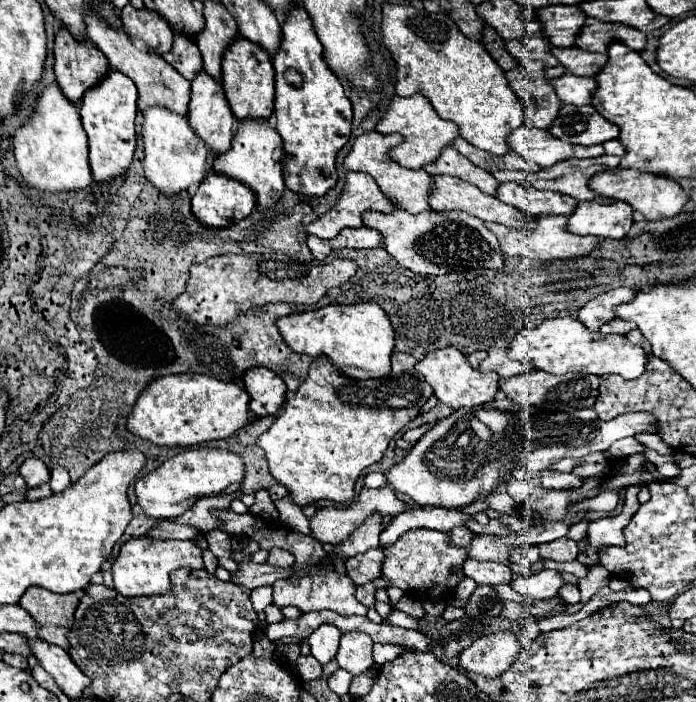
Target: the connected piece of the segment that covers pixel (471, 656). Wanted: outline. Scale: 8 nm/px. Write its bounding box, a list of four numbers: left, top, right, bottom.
[459,632,521,678]

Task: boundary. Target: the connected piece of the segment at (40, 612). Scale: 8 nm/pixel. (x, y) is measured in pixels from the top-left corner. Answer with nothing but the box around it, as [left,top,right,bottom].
[19,586,79,650]

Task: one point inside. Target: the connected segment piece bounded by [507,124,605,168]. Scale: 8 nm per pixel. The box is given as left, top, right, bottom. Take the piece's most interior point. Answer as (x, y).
(539, 146)

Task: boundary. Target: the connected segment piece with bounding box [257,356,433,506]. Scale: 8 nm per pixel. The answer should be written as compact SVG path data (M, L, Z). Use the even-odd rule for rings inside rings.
M319 356L311 364L307 380L299 386L295 396L285 402L281 414L275 418L273 426L261 434L257 444L267 456L271 476L289 490L293 504L309 506L317 500L333 500L345 504L355 494L353 488L359 474L367 466L381 460L397 430L401 430L409 420L413 420L421 412L421 406L431 394L433 388L415 370L409 370L409 374L393 374L389 378L377 380L353 380L343 376L325 356Z

